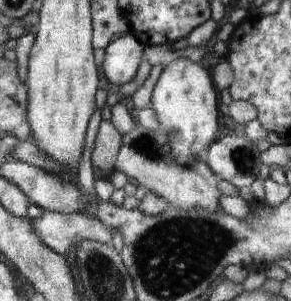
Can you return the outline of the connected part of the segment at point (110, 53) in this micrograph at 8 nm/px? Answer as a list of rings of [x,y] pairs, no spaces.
[[[130,32],[117,36],[104,49],[101,72],[114,87],[132,81],[144,57],[144,45]]]

